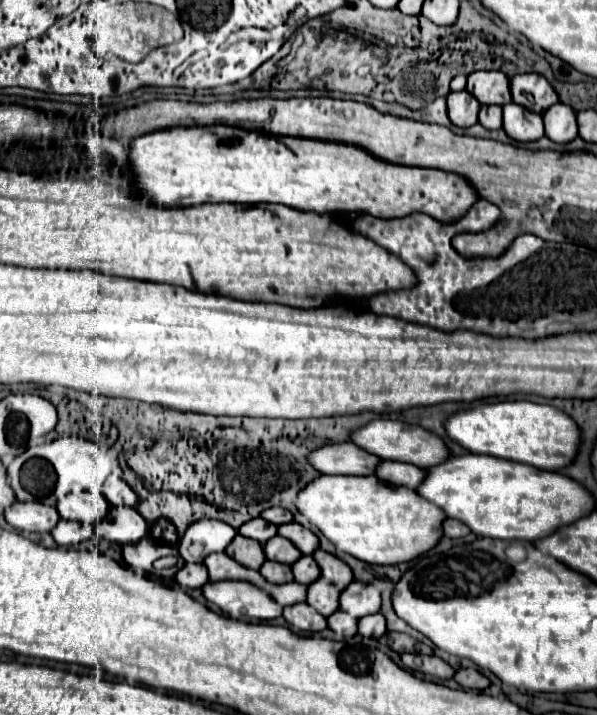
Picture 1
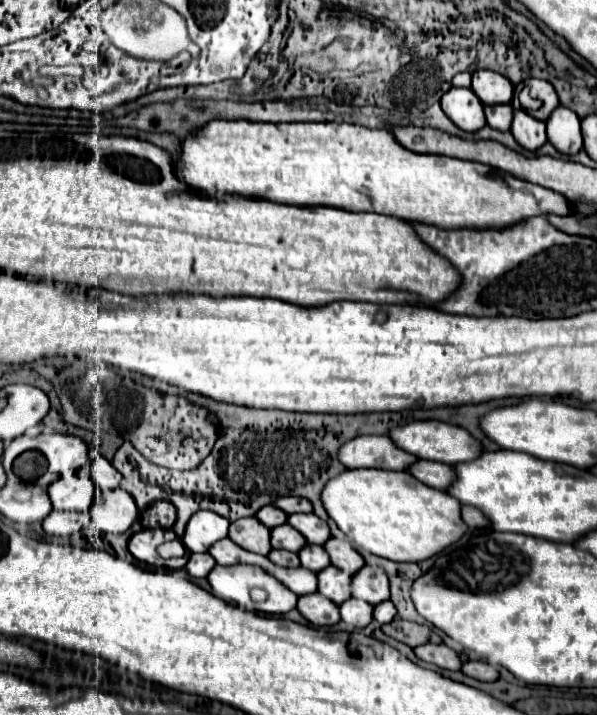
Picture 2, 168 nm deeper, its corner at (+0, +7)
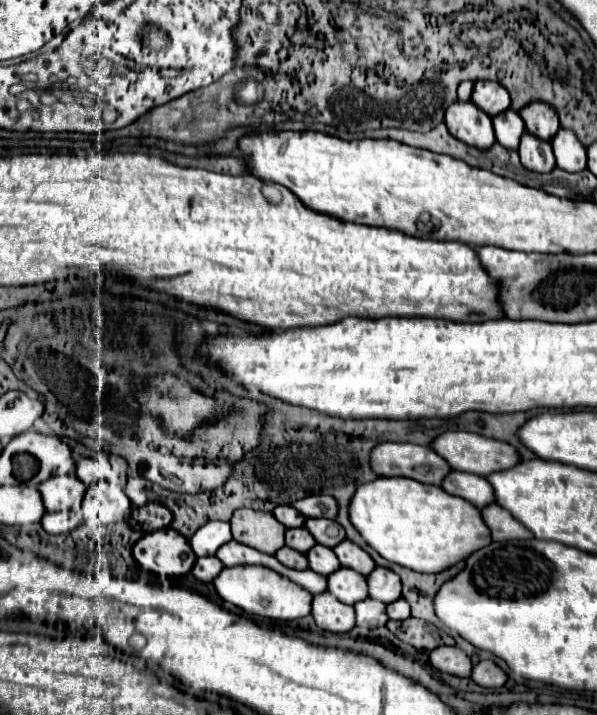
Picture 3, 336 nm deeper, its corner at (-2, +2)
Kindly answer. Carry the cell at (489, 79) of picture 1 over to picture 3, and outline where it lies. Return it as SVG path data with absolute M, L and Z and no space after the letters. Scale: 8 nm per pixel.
M476 80L472 102L486 114L496 116L510 108L510 94L502 84L496 84L492 80Z

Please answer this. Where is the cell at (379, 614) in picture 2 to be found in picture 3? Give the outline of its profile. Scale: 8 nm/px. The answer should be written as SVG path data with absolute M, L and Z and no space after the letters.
M404 598L388 604L386 610L388 610L388 618L390 618L390 620L406 620L406 618L410 616L410 606L406 604Z

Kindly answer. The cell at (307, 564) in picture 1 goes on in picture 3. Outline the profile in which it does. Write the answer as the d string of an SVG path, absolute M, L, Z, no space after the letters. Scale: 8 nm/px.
M316 544L312 550L306 552L306 558L308 558L308 564L310 564L310 570L322 574L322 576L328 576L332 572L336 572L340 568L340 562L336 558L336 554L326 548L326 546L320 546Z

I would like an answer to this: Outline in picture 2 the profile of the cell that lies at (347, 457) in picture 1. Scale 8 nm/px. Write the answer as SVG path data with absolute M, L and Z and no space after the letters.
M360 435L348 441L342 445L342 451L338 451L338 459L342 459L342 465L348 469L376 467L390 471L408 471L410 465L418 461L416 455L396 447L390 437L378 435Z

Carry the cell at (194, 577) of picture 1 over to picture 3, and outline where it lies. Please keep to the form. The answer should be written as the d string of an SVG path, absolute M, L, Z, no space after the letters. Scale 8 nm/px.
M206 556L206 558L196 560L196 564L192 568L192 574L200 582L212 582L222 572L222 568L224 566L216 556Z

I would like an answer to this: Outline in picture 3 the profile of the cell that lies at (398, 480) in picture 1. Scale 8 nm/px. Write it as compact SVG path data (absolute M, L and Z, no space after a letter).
M452 470L440 484L448 494L460 496L468 502L472 502L476 508L488 506L494 502L494 494L488 482L484 482L482 476L468 474L468 472L456 472Z

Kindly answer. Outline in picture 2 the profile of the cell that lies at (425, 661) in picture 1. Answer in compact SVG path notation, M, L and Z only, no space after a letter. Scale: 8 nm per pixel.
M426 643L426 645L420 645L414 649L416 657L426 661L426 663L432 663L432 665L438 665L442 669L448 669L448 671L460 671L462 667L462 661L458 657L458 653L446 645L432 645L432 643Z

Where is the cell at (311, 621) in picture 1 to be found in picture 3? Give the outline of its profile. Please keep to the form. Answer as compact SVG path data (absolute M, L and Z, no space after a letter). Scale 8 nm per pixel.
M328 592L316 594L312 600L312 616L316 620L316 626L326 632L348 632L354 626L354 608L346 606L342 602L336 602L336 598Z

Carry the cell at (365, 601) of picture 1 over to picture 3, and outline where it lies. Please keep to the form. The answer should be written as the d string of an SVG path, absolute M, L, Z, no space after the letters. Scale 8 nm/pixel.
M374 568L368 574L368 596L376 598L384 604L396 602L400 598L400 578L388 568Z

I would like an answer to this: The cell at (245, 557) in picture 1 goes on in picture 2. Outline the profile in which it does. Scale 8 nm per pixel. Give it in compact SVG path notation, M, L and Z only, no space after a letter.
M242 517L230 525L230 539L244 547L246 551L254 551L260 555L270 553L270 529L262 525L256 517Z

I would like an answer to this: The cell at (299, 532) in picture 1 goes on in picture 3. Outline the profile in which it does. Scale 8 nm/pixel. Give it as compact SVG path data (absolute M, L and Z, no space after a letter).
M308 518L304 522L304 528L314 534L314 540L318 544L324 544L328 548L334 548L336 544L340 544L346 536L344 536L344 528L328 518Z

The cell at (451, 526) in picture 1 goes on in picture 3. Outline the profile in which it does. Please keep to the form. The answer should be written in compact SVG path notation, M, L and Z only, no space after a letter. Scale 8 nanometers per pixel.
M488 504L482 510L482 518L484 524L490 528L492 540L522 540L522 538L532 538L532 534L528 530L524 530L524 526L512 518L510 512L506 512L504 508L500 508L498 504Z

